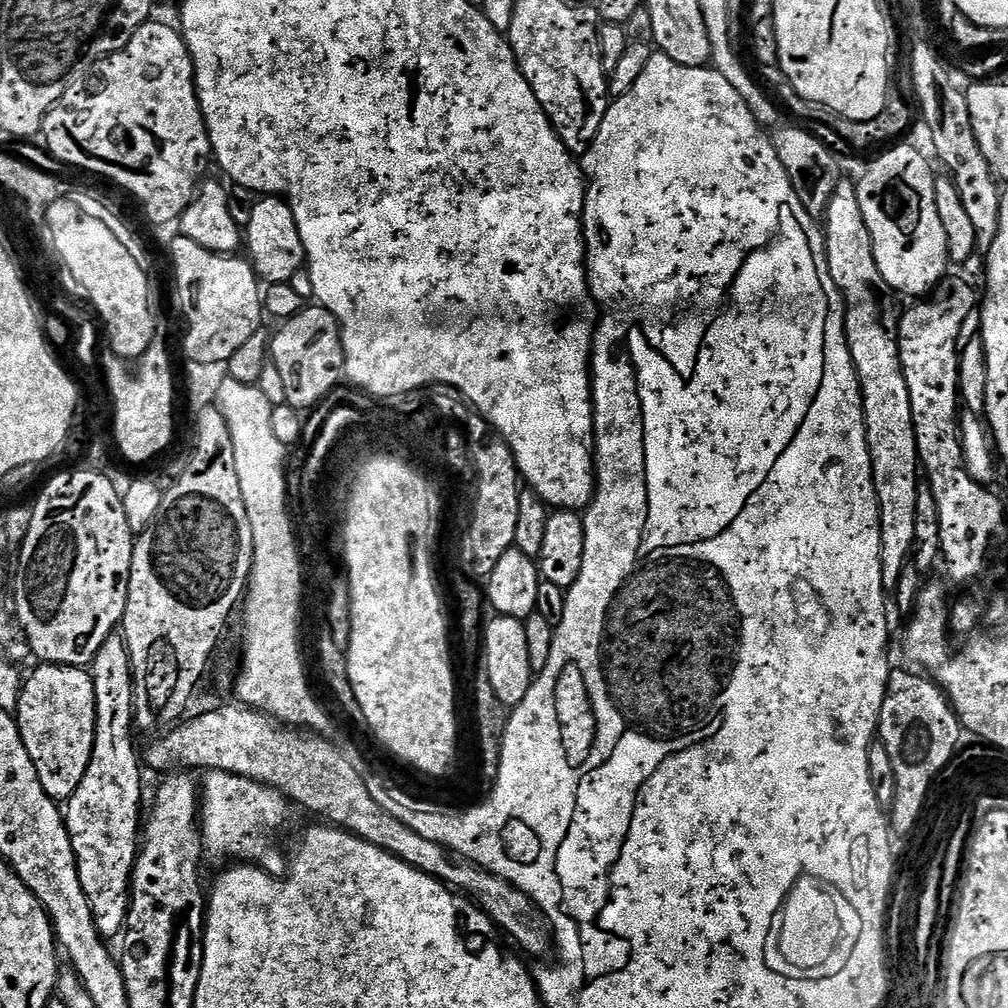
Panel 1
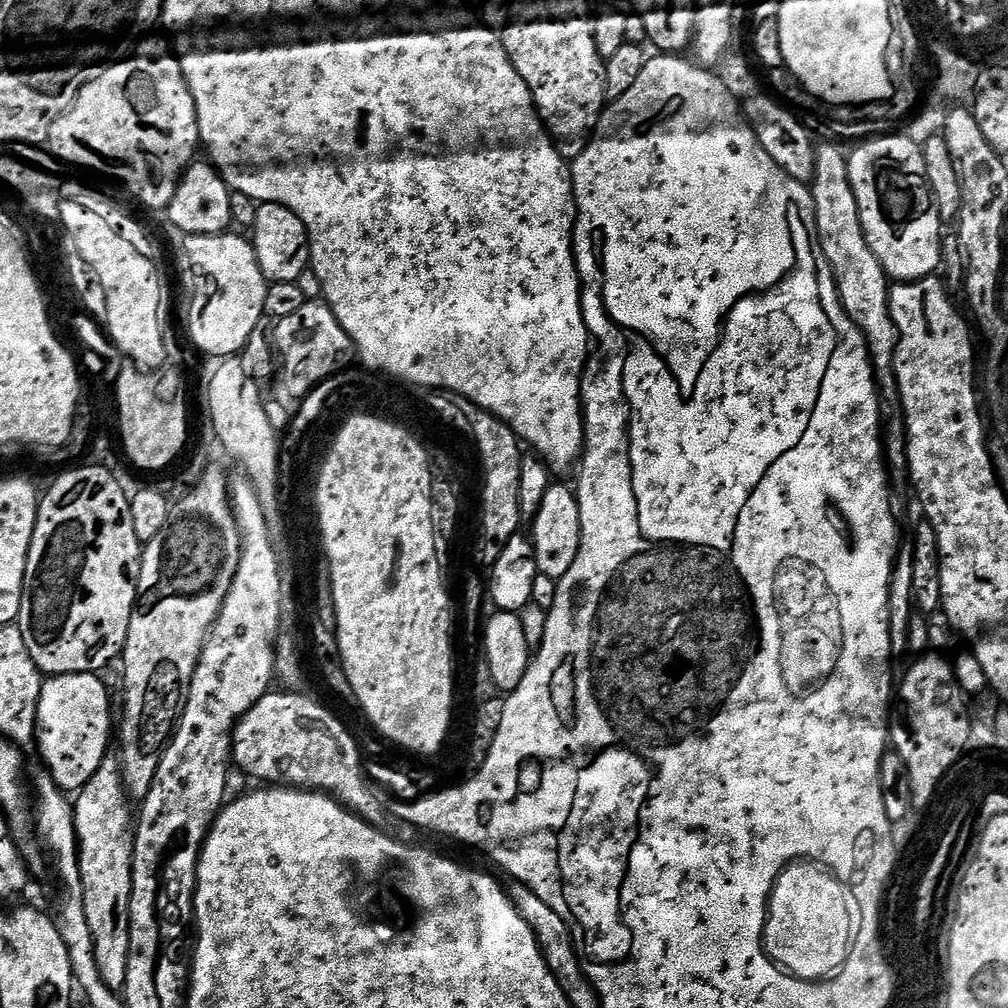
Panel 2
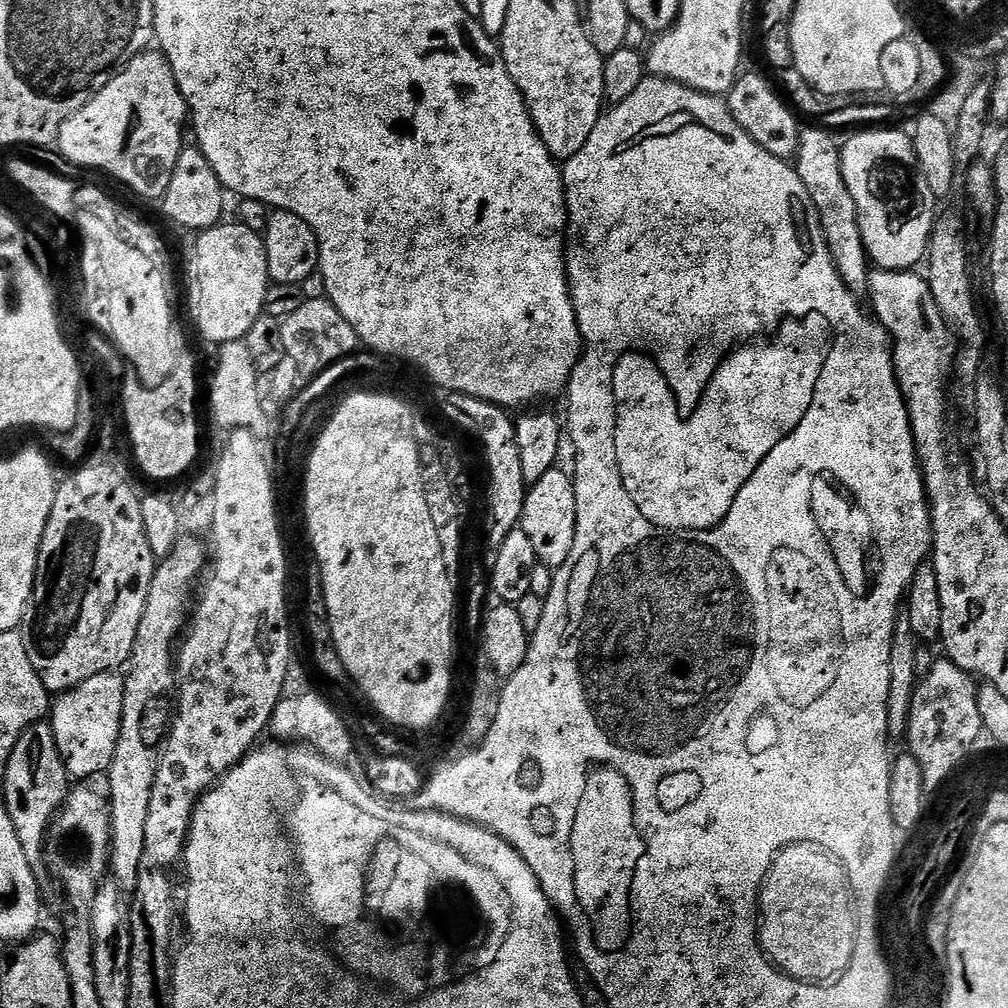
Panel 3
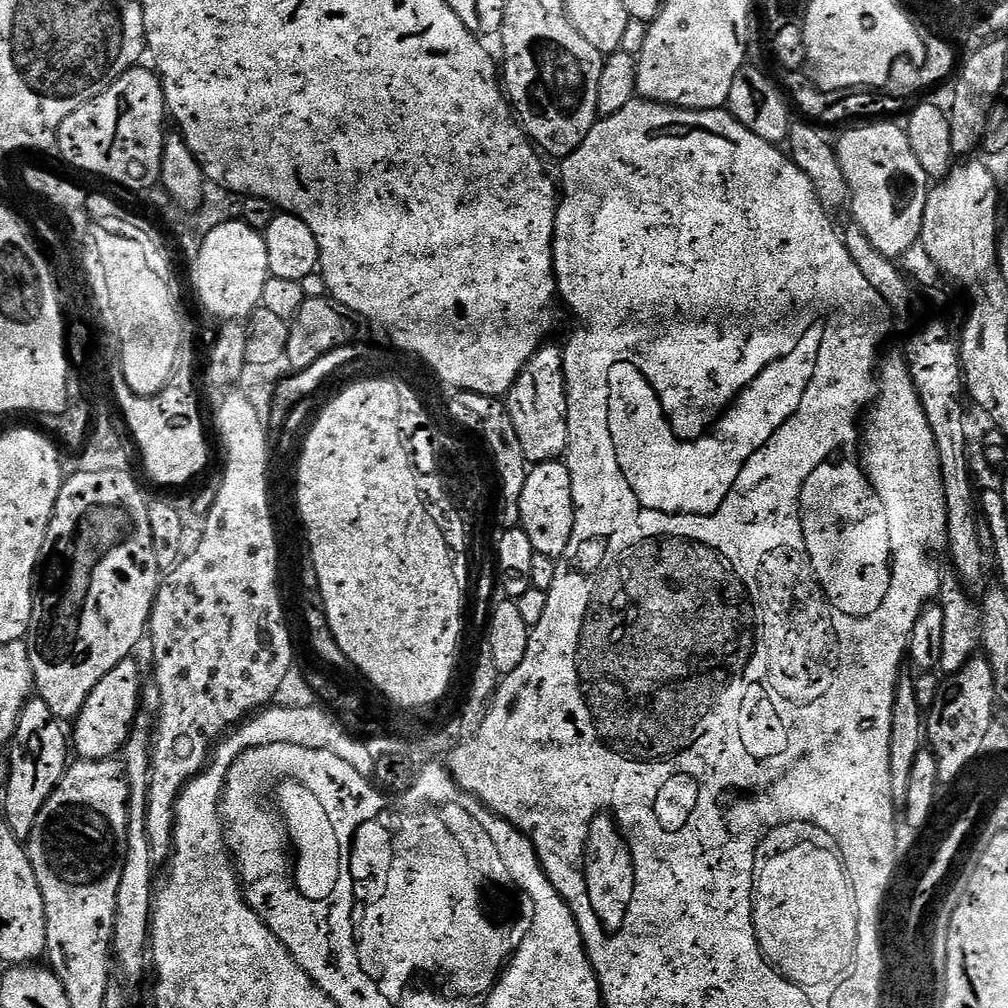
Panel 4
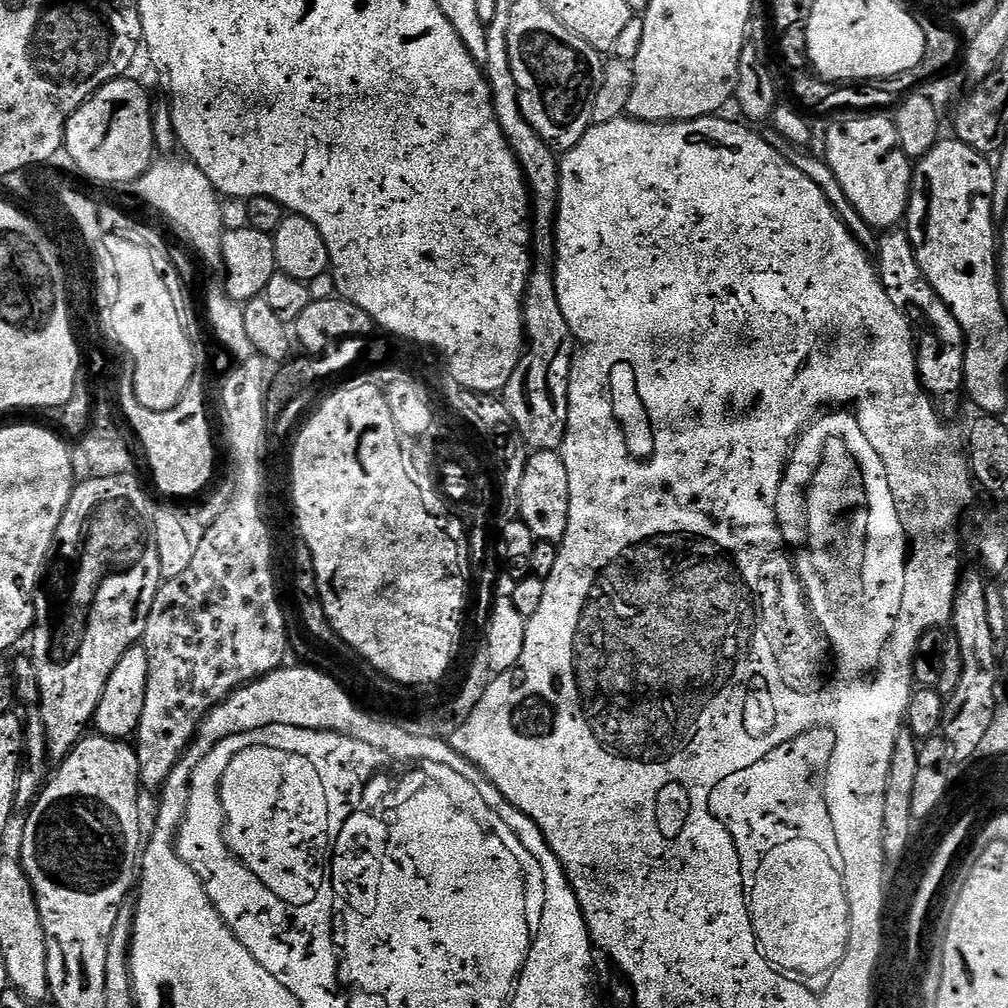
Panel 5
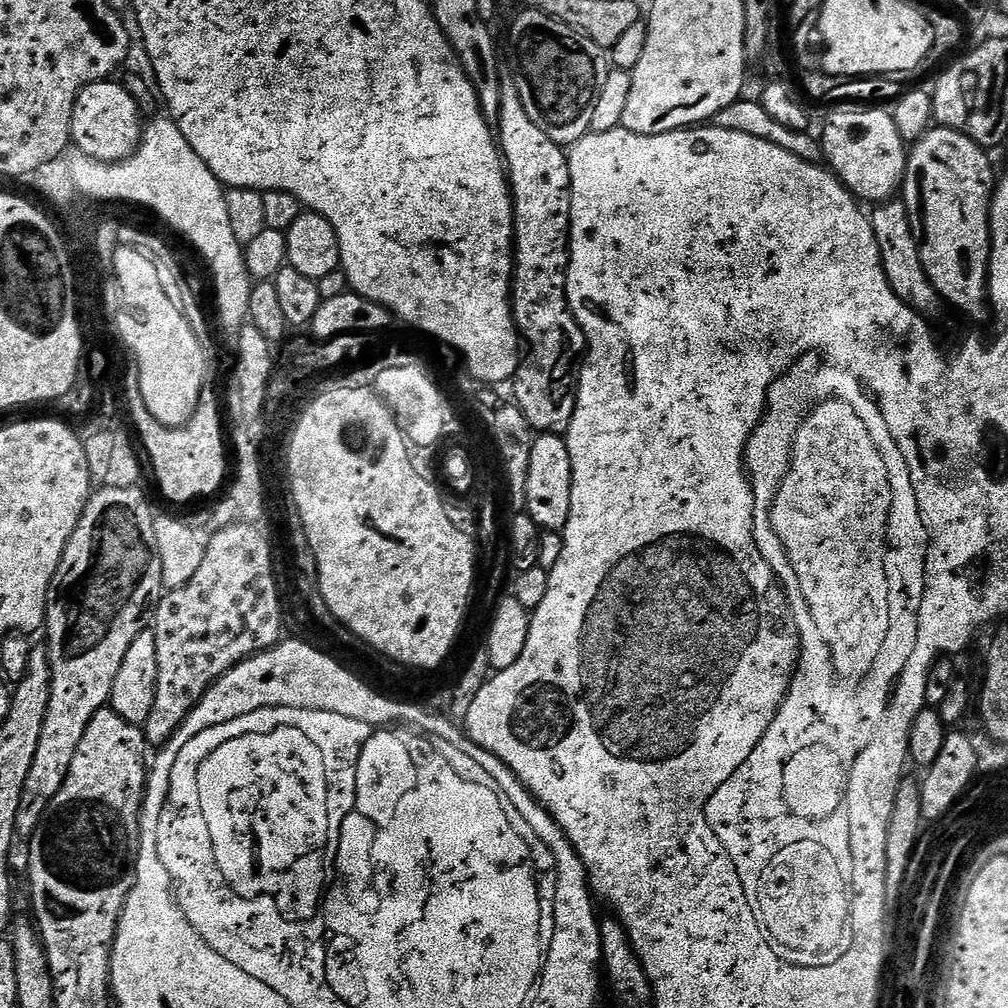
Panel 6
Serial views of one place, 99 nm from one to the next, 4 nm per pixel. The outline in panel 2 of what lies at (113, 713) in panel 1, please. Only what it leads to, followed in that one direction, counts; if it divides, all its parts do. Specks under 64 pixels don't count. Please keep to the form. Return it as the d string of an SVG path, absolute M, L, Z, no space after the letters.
M115 755L105 756L94 778L86 782L74 800L86 922L90 922L90 934L94 938L98 974L102 974L102 982L106 982L106 986L110 986L110 990L115 993L123 989L130 962L130 890L134 839L134 808L131 808L133 805L124 786L120 765Z

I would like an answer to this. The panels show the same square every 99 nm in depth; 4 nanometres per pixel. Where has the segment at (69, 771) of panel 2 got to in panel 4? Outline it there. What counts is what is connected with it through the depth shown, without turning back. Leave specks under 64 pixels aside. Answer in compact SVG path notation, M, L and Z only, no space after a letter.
M129 658L118 662L118 666L114 666L114 670L110 670L110 674L106 674L106 678L94 686L90 698L86 698L86 706L82 706L70 728L70 744L79 759L111 760L131 736L142 708L140 668L134 661Z

